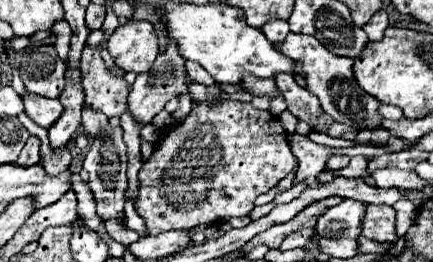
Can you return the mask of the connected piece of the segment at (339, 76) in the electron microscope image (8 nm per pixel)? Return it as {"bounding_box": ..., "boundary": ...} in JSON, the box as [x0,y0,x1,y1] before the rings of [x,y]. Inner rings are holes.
{"bounding_box":[280,32,382,130],"boundary":[[[290,32],[286,36],[286,40],[282,42],[282,48],[280,52],[300,64],[304,64],[304,70],[296,70],[298,74],[302,74],[306,78],[306,88],[318,96],[320,100],[320,106],[326,114],[330,114],[334,120],[342,122],[342,124],[350,124],[350,126],[356,126],[358,130],[362,128],[368,128],[368,126],[380,126],[382,124],[382,118],[378,116],[378,106],[380,102],[376,98],[372,98],[370,94],[366,94],[356,78],[354,78],[354,72],[352,72],[352,66],[354,66],[354,60],[350,58],[342,58],[342,56],[336,56],[332,54],[330,50],[324,48],[324,44],[320,40],[316,40],[314,36],[308,36],[308,34],[294,34]]]}

